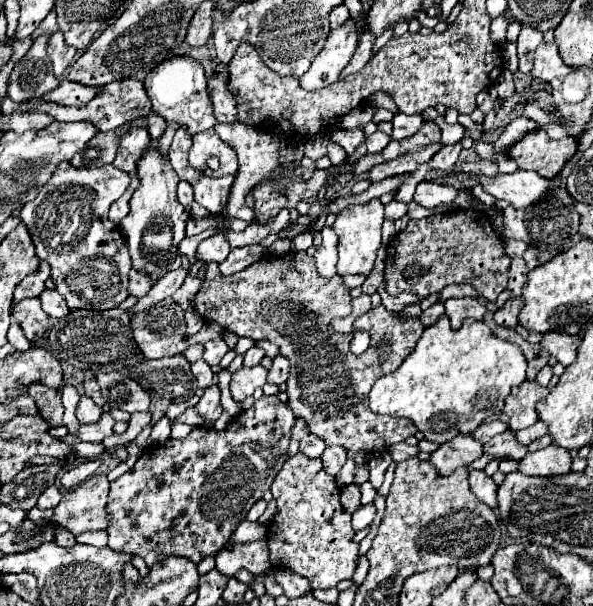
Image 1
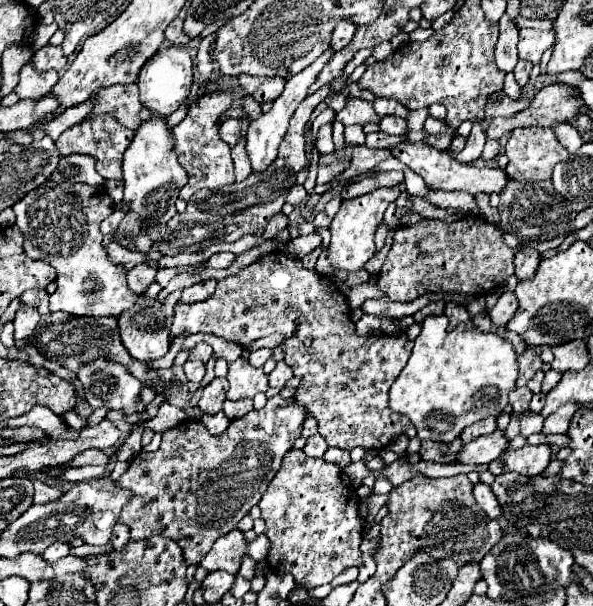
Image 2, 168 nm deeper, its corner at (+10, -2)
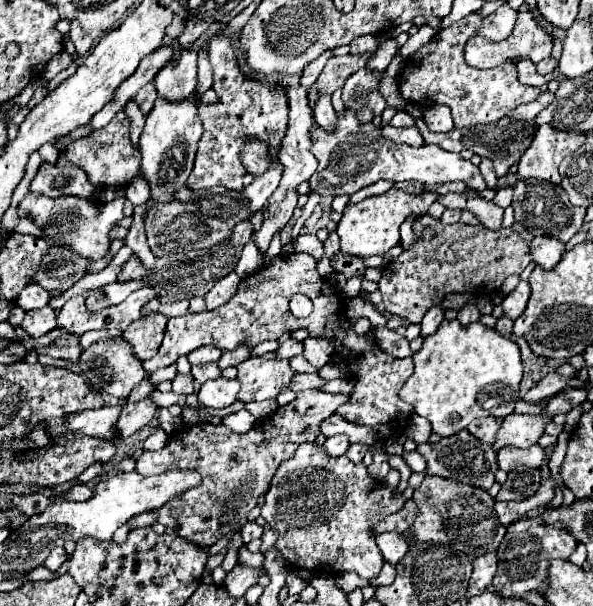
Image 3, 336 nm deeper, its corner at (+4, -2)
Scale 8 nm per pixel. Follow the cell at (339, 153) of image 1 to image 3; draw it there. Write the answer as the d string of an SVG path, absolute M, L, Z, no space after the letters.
M330 97L318 99L316 109L314 109L314 121L320 123L320 127L330 133L330 131L334 131L334 127L336 127L336 125L334 125L334 119L336 119L336 111L334 111L332 105L330 105Z

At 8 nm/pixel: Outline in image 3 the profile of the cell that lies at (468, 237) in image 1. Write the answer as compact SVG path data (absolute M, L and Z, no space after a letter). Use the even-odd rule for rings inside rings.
M422 215L418 219L414 219L412 223L412 231L416 235L416 241L402 251L402 255L394 261L388 263L382 271L382 279L378 281L380 285L380 293L384 297L384 307L386 311L400 315L404 319L408 319L410 323L420 323L424 313L438 305L440 301L448 293L465 293L475 291L487 291L487 297L498 291L504 283L506 277L510 275L518 275L524 271L524 267L530 263L530 255L528 255L528 243L512 229L498 229L492 231L484 225L466 225L466 223L454 223L454 225L442 225L438 219L432 219L430 215ZM432 229L436 235L430 241L424 241L424 231Z

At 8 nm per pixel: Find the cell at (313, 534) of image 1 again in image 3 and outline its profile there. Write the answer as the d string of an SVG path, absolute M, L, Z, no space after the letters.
M302 443L296 453L282 463L282 467L278 467L270 491L266 493L266 503L262 505L262 517L274 531L280 533L276 549L294 569L306 569L314 573L330 571L332 575L354 571L362 579L374 579L380 575L384 559L374 543L372 529L390 513L402 509L404 503L406 499L402 495L392 497L392 489L370 479L366 465L354 465L346 457L330 459L328 455L322 455L322 447L314 443Z

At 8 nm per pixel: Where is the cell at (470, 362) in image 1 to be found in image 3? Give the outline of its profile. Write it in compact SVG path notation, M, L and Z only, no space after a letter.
M444 319L436 333L424 339L420 351L412 355L414 359L414 373L408 377L404 387L400 389L400 397L414 407L414 413L428 419L432 425L432 433L440 437L450 437L460 433L470 425L470 421L478 417L506 417L514 413L514 405L518 397L518 385L522 381L522 361L518 345L506 337L502 337L496 329L484 327L480 321L470 323L462 329L462 325L454 319Z

